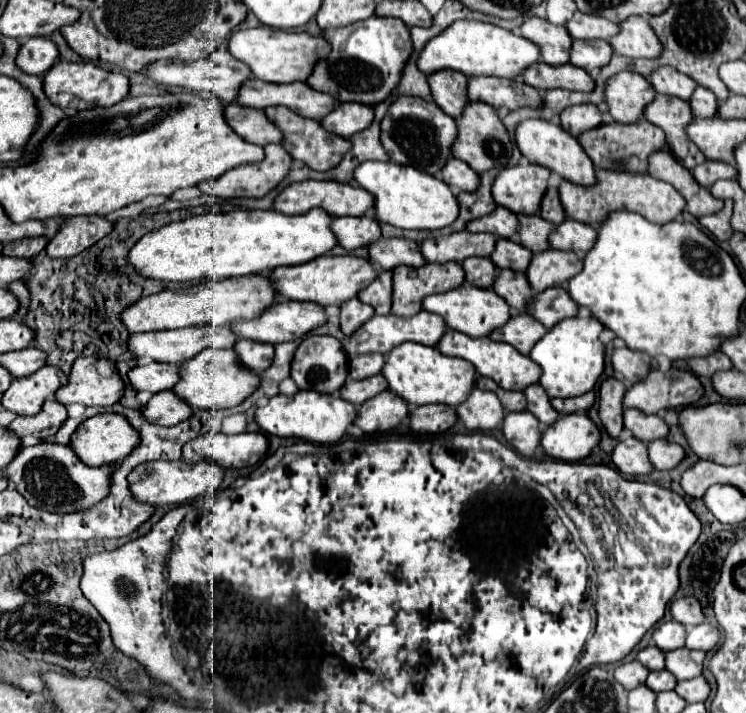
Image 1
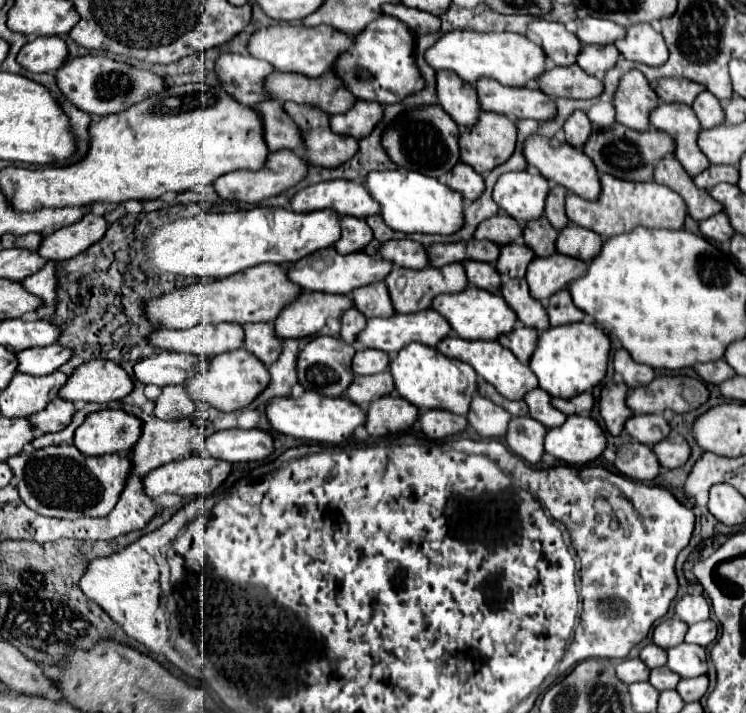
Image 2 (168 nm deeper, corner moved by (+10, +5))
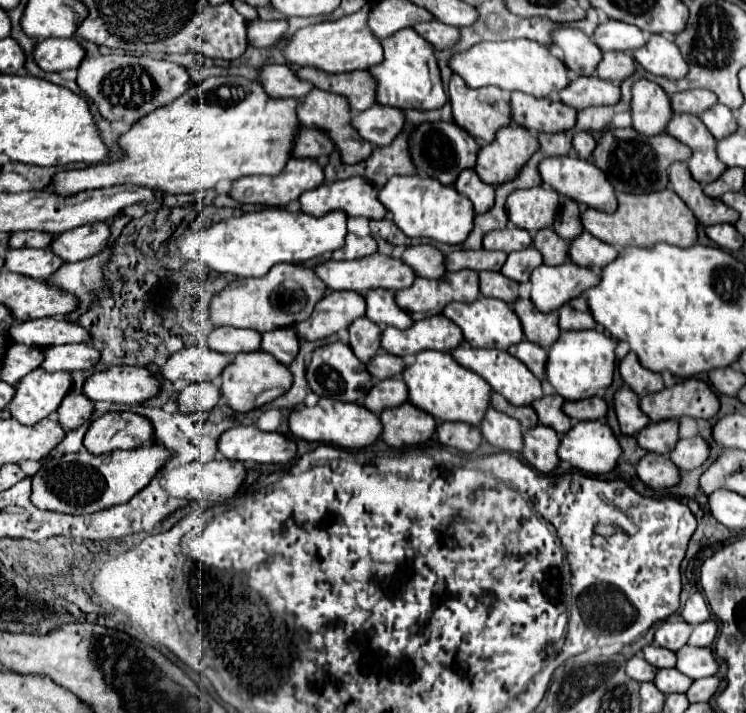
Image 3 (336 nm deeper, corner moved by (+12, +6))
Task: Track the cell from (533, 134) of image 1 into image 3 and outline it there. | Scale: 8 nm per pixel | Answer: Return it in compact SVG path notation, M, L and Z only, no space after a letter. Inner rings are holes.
M564 155L564 157L552 157L552 159L542 159L538 165L538 171L542 175L542 183L552 187L554 191L562 193L562 197L572 197L576 203L586 205L586 207L594 207L606 213L612 213L616 209L616 195L612 185L608 183L606 175L590 161L586 159L578 159L572 155Z

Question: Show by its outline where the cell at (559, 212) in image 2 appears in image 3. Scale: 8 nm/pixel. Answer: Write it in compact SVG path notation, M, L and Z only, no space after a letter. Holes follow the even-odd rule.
M564 199L552 227L562 239L568 239L568 241L574 239L576 235L580 235L582 233L580 205L576 201L572 201L572 199Z

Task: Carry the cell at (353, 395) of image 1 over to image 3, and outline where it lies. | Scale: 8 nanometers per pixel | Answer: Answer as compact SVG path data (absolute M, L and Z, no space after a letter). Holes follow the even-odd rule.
M392 377L392 379L384 379L384 381L376 381L372 391L368 391L366 399L364 399L364 407L370 411L378 411L404 403L408 389L404 387L404 381L400 377Z

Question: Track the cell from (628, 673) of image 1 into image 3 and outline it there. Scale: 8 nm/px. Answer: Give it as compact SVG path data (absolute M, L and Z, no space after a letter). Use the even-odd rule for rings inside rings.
M634 655L632 659L628 659L626 663L626 675L632 677L634 681L638 683L644 683L644 681L652 681L654 675L656 675L656 667L652 667L644 657L640 655Z

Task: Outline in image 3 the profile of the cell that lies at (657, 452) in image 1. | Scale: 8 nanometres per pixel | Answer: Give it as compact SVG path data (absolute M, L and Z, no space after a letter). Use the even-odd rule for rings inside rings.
M698 435L690 439L678 439L676 447L670 451L670 459L680 471L700 467L706 461L706 457L708 457L708 445Z

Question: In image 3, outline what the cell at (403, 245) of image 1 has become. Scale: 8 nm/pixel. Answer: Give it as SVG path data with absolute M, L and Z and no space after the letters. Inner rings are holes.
M410 245L404 249L400 259L410 265L416 275L426 279L438 279L444 275L444 253L432 245Z

